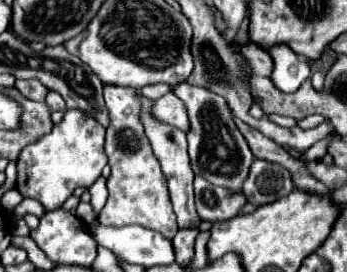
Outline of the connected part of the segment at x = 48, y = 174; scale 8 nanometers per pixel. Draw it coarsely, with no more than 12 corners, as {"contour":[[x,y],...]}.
{"contour":[[78,109],[26,145],[16,189],[62,207],[108,163],[104,127]]}

